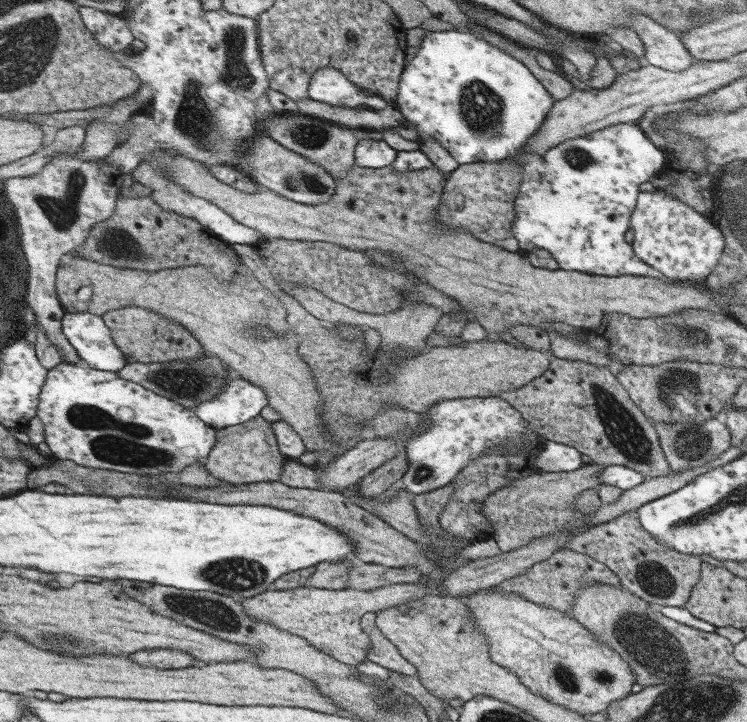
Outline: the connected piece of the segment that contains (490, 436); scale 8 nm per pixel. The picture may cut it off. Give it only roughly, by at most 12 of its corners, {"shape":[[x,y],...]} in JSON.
{"shape":[[499,398],[431,406],[403,448],[411,496],[445,488],[493,444],[529,432]]}

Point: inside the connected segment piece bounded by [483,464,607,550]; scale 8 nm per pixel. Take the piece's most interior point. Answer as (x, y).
(529, 508)

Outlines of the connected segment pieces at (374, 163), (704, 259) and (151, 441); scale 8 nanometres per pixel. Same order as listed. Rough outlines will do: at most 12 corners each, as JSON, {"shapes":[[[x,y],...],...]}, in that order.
{"shapes":[[[361,140],[355,146],[357,168],[393,166],[397,150],[387,142]],[[661,190],[639,192],[631,240],[667,280],[705,280],[723,234]],[[81,364],[47,374],[51,458],[183,472],[215,430],[143,384]]]}

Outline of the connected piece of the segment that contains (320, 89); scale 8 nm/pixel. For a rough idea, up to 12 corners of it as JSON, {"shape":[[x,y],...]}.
{"shape":[[335,68],[309,78],[307,98],[329,106],[383,110]]}

